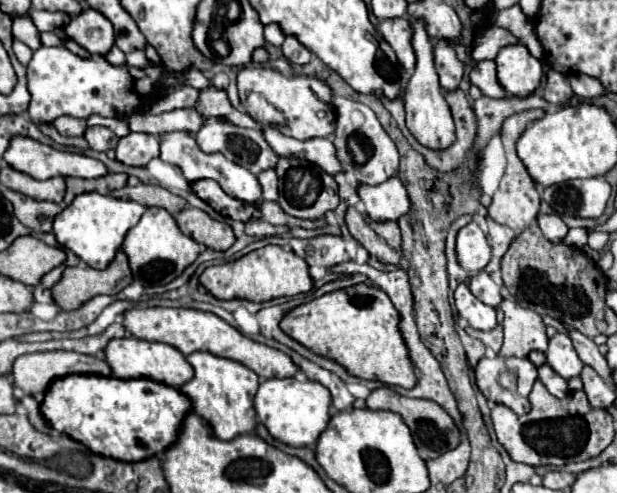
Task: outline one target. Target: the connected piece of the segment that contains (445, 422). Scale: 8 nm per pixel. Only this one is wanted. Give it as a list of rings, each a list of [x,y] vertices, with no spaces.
[[[380,387],[380,389],[374,389],[368,395],[366,407],[368,409],[384,409],[384,411],[398,413],[404,419],[404,423],[408,425],[408,429],[412,433],[412,439],[414,439],[422,459],[434,459],[434,457],[454,449],[460,443],[460,433],[458,433],[454,421],[450,419],[450,415],[438,403],[434,403],[430,399],[408,399],[408,397],[402,397],[402,395],[394,393],[388,387]]]

